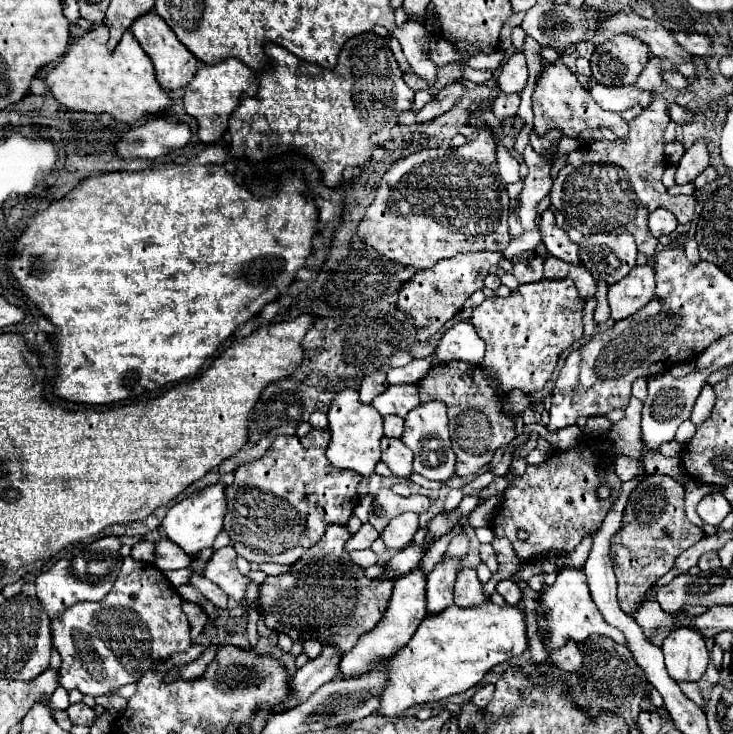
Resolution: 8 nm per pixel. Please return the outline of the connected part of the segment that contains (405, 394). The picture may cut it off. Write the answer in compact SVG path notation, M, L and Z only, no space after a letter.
M391 385L385 393L381 393L371 405L385 417L385 415L399 415L407 417L411 409L419 405L417 385Z

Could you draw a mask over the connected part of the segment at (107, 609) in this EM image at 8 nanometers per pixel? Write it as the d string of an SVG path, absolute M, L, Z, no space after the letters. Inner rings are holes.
M133 557L123 559L119 577L111 593L107 593L103 601L81 601L71 605L51 621L51 635L53 645L61 655L59 683L65 685L67 691L77 689L83 695L91 697L109 695L129 683L137 683L149 671L151 663L155 663L157 659L167 659L173 653L187 651L191 647L189 623L185 613L181 611L181 597L177 595L177 589L153 563L137 561Z

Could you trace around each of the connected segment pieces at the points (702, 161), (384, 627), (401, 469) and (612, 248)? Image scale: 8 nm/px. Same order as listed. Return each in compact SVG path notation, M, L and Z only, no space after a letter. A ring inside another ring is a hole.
M697 141L689 151L685 151L683 159L677 165L677 173L675 173L675 183L677 185L685 185L685 183L693 183L695 177L709 165L709 153L707 153L707 143L705 141Z
M415 569L409 575L403 575L403 577L399 577L395 581L389 607L387 607L383 619L377 623L377 629L371 629L367 633L363 633L359 637L359 641L355 643L355 647L341 657L341 663L339 663L341 677L347 677L347 679L349 677L359 677L359 675L367 673L369 667L373 667L373 665L377 665L377 663L381 663L385 659L395 657L397 651L407 645L407 641L413 637L419 623L427 615L427 609L425 609L425 585L427 585L427 579L425 579L421 569Z
M381 439L383 449L383 463L393 471L397 477L409 477L413 473L413 453L401 439Z
M631 233L585 235L579 243L579 257L595 281L613 285L635 267L637 245Z

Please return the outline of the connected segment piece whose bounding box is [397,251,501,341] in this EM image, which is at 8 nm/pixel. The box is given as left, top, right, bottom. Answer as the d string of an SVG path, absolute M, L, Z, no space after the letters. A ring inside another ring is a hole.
M493 251L455 255L451 259L439 261L435 267L427 271L417 271L407 283L403 283L403 287L397 293L399 295L397 309L413 319L413 325L417 329L415 333L417 341L427 341L435 333L439 333L443 325L463 309L465 301L475 291L483 289L485 277L499 267L499 261L501 261L501 253L493 253Z

